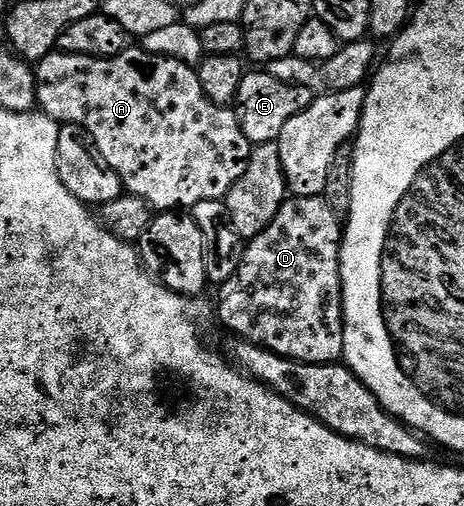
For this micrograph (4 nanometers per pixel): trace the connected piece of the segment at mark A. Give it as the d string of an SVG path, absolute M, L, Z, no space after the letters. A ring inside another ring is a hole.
M128 47L115 57L46 53L37 62L37 105L60 123L74 123L89 133L91 129L98 156L108 161L106 164L117 174L122 188L146 200L155 211L175 211L183 207L179 205L193 207L201 201L226 198L251 158L253 146L241 131L236 110L208 101L192 66L142 47Z

